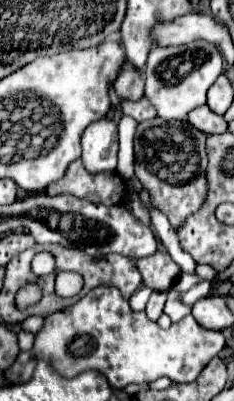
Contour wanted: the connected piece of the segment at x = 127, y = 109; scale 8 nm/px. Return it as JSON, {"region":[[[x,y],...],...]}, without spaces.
{"region":[[[121,99],[121,111],[123,115],[129,115],[137,121],[145,121],[145,119],[155,119],[155,109],[151,107],[151,103],[147,103],[147,99],[139,99],[139,101],[127,101]]]}

